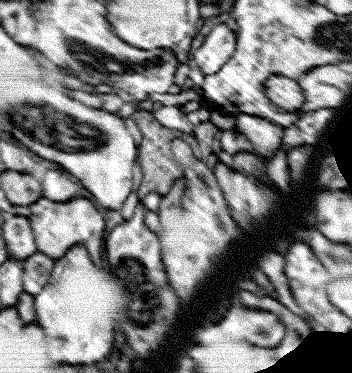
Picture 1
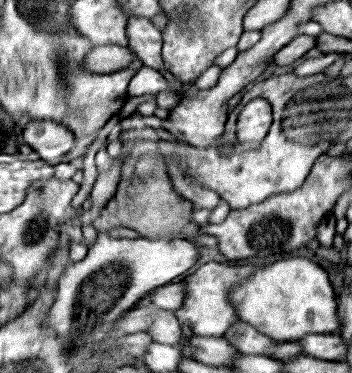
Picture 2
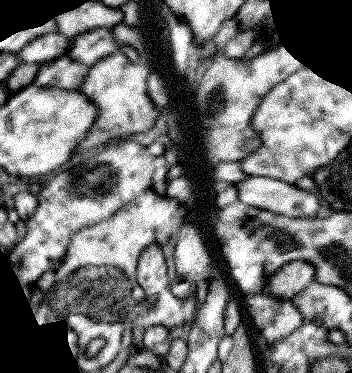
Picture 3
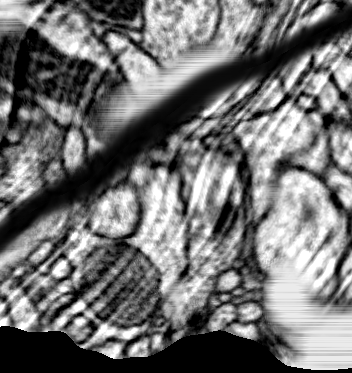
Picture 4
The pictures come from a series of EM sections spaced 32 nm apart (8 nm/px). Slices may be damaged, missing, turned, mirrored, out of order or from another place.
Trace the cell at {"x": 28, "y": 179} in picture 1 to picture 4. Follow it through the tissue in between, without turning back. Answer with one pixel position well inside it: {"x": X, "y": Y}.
{"x": 319, "y": 85}

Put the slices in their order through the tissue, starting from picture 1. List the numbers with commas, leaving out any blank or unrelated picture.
1, 2, 3, 4

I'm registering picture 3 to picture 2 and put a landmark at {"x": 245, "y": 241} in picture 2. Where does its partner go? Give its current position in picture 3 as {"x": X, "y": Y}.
{"x": 119, "y": 163}

